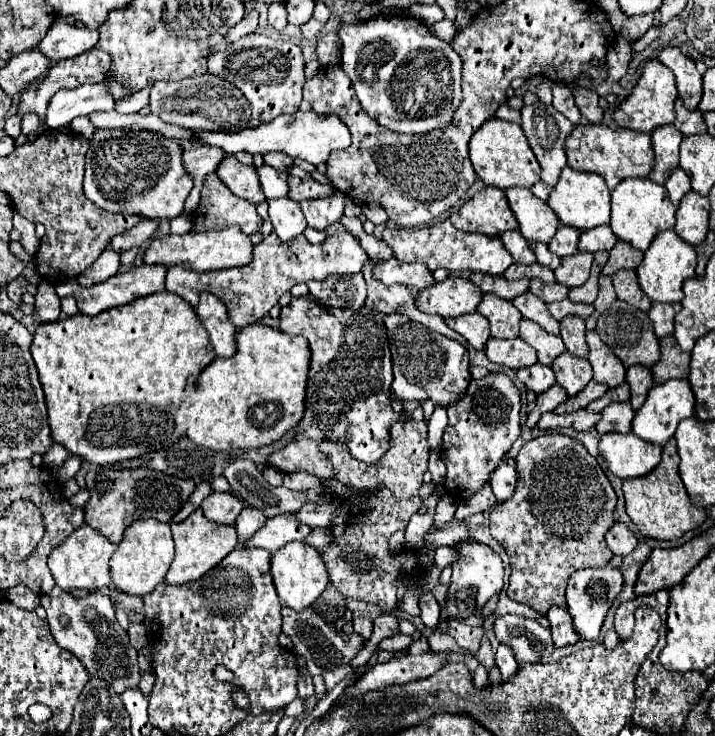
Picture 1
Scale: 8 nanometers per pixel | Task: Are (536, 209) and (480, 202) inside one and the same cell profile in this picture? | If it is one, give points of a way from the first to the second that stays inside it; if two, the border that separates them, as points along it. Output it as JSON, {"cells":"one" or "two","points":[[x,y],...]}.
{"cells":"two","points":[[504,190],[505,195],[507,196],[507,201],[509,202],[509,207],[511,208],[511,211],[515,214],[515,219],[517,219],[518,230]]}

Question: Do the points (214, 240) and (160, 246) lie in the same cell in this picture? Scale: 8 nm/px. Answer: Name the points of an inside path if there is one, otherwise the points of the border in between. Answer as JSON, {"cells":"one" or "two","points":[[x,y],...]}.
{"cells":"one","points":[[179,255]]}

